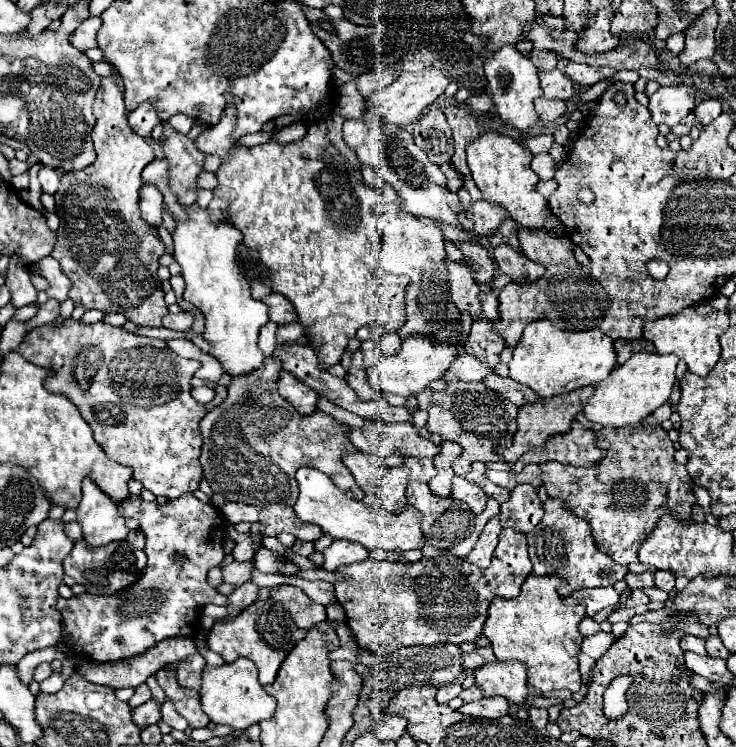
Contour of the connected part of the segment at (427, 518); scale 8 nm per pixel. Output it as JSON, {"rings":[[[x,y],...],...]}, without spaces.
{"rings":[[[412,482],[406,488],[406,500],[410,506],[414,506],[422,516],[422,532],[424,540],[436,546],[438,550],[450,550],[458,542],[462,542],[474,528],[474,512],[460,500],[452,498],[440,498],[434,496],[426,482]]]}

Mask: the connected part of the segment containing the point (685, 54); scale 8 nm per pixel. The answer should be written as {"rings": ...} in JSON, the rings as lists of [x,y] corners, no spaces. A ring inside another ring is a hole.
{"rings":[[[714,6],[702,12],[700,18],[696,18],[696,24],[688,26],[686,34],[686,48],[680,52],[680,62],[688,68],[696,64],[702,58],[712,58],[716,44],[714,44],[714,30],[718,24],[718,12]]]}

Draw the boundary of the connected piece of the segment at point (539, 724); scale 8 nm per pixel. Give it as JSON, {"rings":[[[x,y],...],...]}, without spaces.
{"rings":[[[528,708],[530,712],[530,722],[538,728],[538,730],[544,730],[546,722],[548,722],[548,712],[546,708]]]}

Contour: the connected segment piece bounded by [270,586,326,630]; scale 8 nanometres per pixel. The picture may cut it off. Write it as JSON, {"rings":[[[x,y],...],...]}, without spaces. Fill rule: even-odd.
{"rings":[[[278,586],[272,590],[270,600],[280,602],[292,614],[296,626],[304,630],[326,620],[326,608],[322,604],[316,604],[312,598],[308,598],[300,588]]]}

